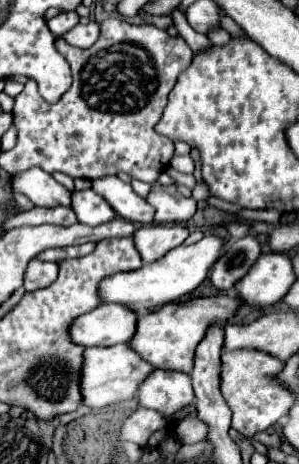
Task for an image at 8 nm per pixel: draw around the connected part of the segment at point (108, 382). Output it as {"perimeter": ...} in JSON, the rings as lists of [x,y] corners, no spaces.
{"perimeter":[[[127,343],[111,345],[111,347],[89,347],[85,351],[85,363],[83,363],[83,377],[81,377],[81,389],[83,389],[83,403],[93,409],[107,407],[117,401],[133,399],[139,385],[155,371],[153,365],[143,361]]]}

